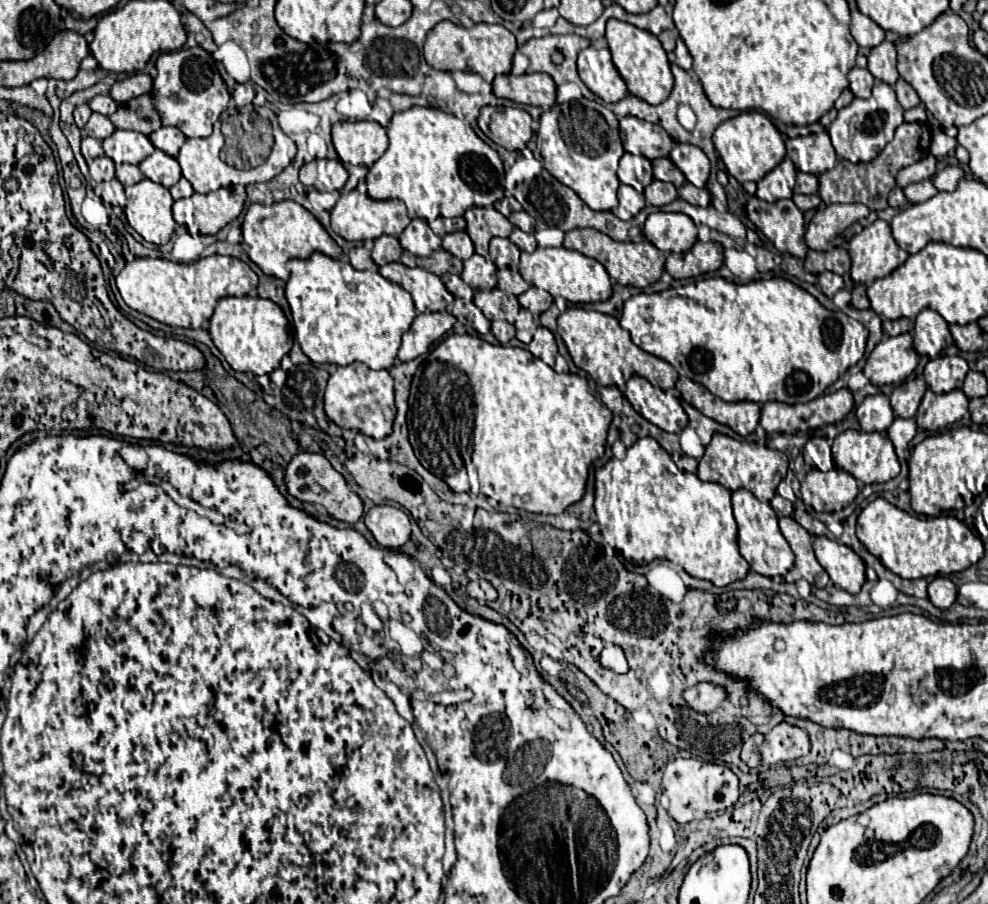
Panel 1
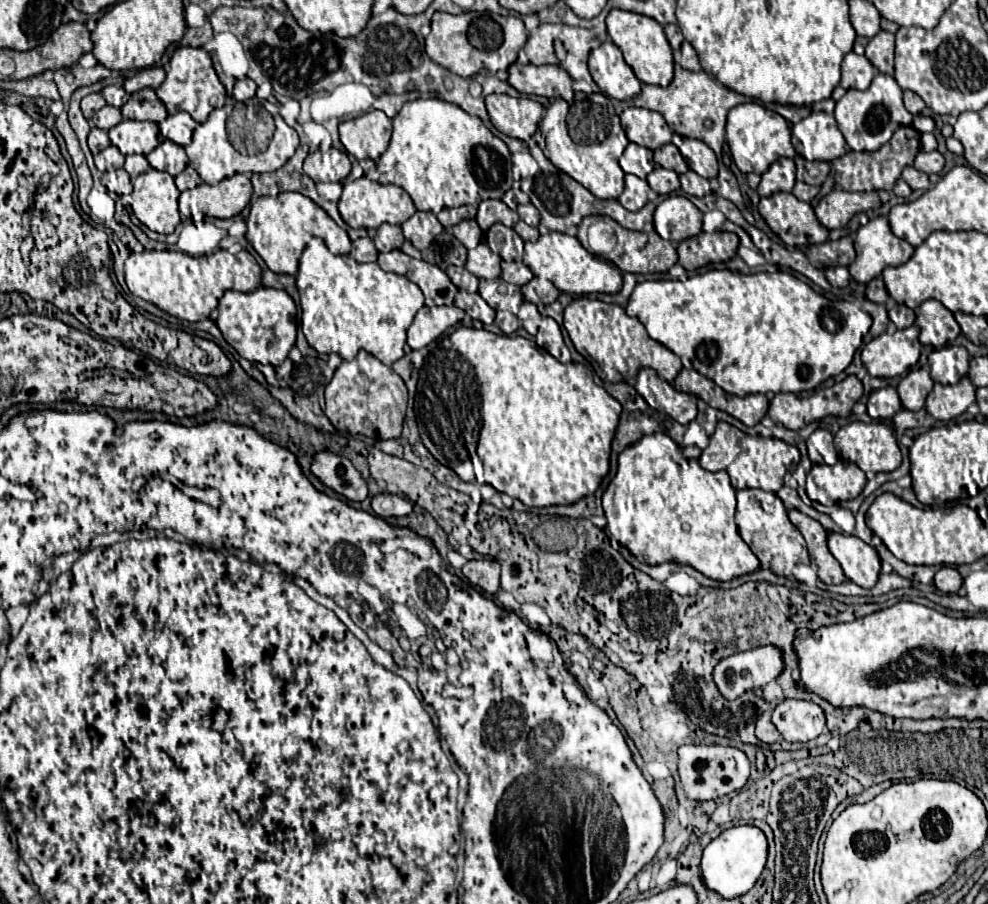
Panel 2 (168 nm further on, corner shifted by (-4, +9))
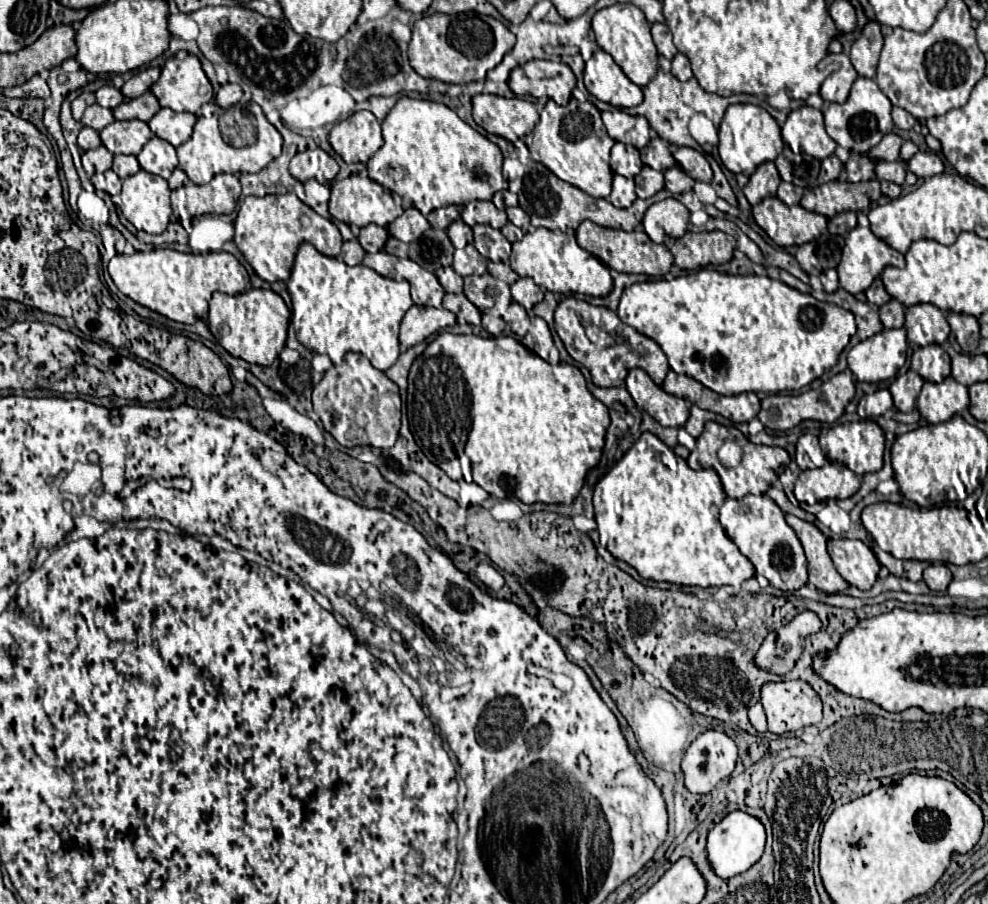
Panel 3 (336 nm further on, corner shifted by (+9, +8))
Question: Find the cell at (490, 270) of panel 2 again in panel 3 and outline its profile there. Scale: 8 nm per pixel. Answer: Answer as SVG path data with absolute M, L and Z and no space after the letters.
M466 245L464 249L454 251L454 263L452 269L466 277L466 275L484 275L486 273L486 259L476 251L474 245Z

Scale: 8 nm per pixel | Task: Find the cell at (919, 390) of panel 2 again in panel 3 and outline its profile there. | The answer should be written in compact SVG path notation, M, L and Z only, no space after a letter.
M908 371L906 375L896 377L890 385L896 409L900 409L902 413L910 413L916 407L916 397L920 395L920 389L922 389L922 377L918 373Z

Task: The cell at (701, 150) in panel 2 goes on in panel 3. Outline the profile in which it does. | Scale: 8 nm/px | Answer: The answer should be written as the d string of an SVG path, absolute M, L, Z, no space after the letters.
M678 147L674 151L674 159L678 161L678 165L694 179L694 181L704 181L710 183L712 181L712 169L710 163L706 161L706 157L690 147Z

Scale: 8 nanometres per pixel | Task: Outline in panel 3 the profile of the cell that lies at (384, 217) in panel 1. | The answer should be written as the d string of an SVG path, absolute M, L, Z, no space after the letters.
M350 175L342 181L332 181L330 185L332 189L332 197L330 197L330 215L338 221L344 221L346 225L358 225L364 227L368 223L376 223L376 225L390 225L396 217L402 215L402 205L400 205L400 197L394 195L390 189L386 189L384 185L368 179L368 177L360 177L360 175Z

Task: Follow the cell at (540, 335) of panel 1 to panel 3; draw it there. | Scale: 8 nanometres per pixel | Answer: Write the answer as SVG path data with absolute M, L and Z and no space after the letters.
M542 317L532 319L532 329L526 333L526 337L522 339L522 343L536 353L542 359L548 359L548 351L552 349L552 333L548 329L548 323Z

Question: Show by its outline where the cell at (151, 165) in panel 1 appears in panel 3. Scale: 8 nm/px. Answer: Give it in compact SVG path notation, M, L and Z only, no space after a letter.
M152 137L144 149L138 155L140 167L152 175L160 175L164 179L168 179L172 175L172 171L178 167L178 157L176 157L176 149L168 143L162 141L158 137Z

